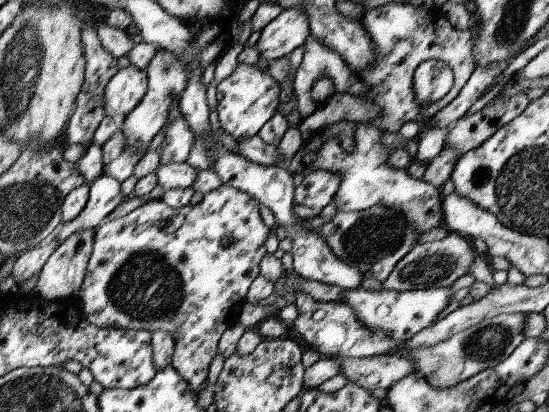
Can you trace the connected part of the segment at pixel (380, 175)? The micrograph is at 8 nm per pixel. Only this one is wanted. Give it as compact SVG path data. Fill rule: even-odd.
M359 122L355 131L353 131L354 150L347 152L341 147L337 137L327 139L317 151L313 159L313 169L325 169L333 171L341 177L339 189L333 197L333 203L337 205L339 211L359 211L382 205L387 209L397 209L409 225L421 235L427 233L433 228L443 227L443 195L436 187L422 179L413 179L406 168L393 169L387 165L389 161L389 150L383 143L384 131L375 125L369 125L367 122Z

